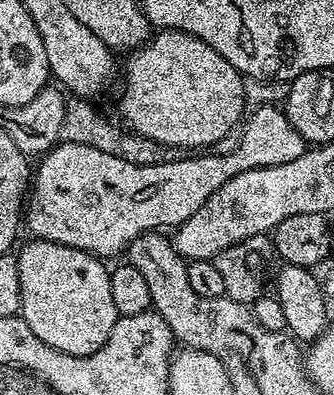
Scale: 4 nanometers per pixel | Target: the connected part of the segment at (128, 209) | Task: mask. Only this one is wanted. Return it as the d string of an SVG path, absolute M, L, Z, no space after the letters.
M265 104L251 113L240 129L235 150L222 156L189 154L186 160L163 158L158 164L136 164L115 154L103 154L103 150L95 150L95 146L58 142L40 157L41 165L38 168L36 165L32 173L31 191L27 196L27 211L23 220L27 228L29 224L30 237L70 244L72 248L90 252L95 257L110 258L120 252L122 255L129 243L144 232L176 230L183 222L187 222L187 218L191 218L191 214L195 214L195 210L199 210L199 206L203 206L203 202L207 202L207 198L211 198L211 194L215 194L215 190L219 190L219 186L231 178L247 170L283 165L306 151L307 145L302 135L291 126L284 111L273 104Z

